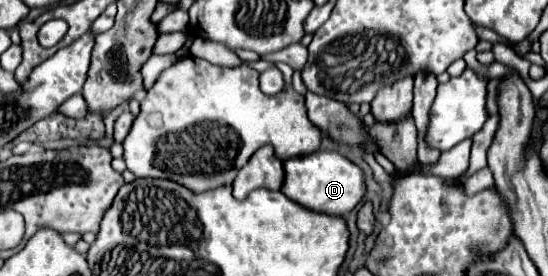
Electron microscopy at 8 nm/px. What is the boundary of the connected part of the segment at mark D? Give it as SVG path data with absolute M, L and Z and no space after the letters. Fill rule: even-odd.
M317 150L307 156L295 156L285 162L285 184L283 194L289 196L293 202L311 208L315 212L345 216L351 212L365 196L365 174L359 166L351 160L341 156L335 150Z

